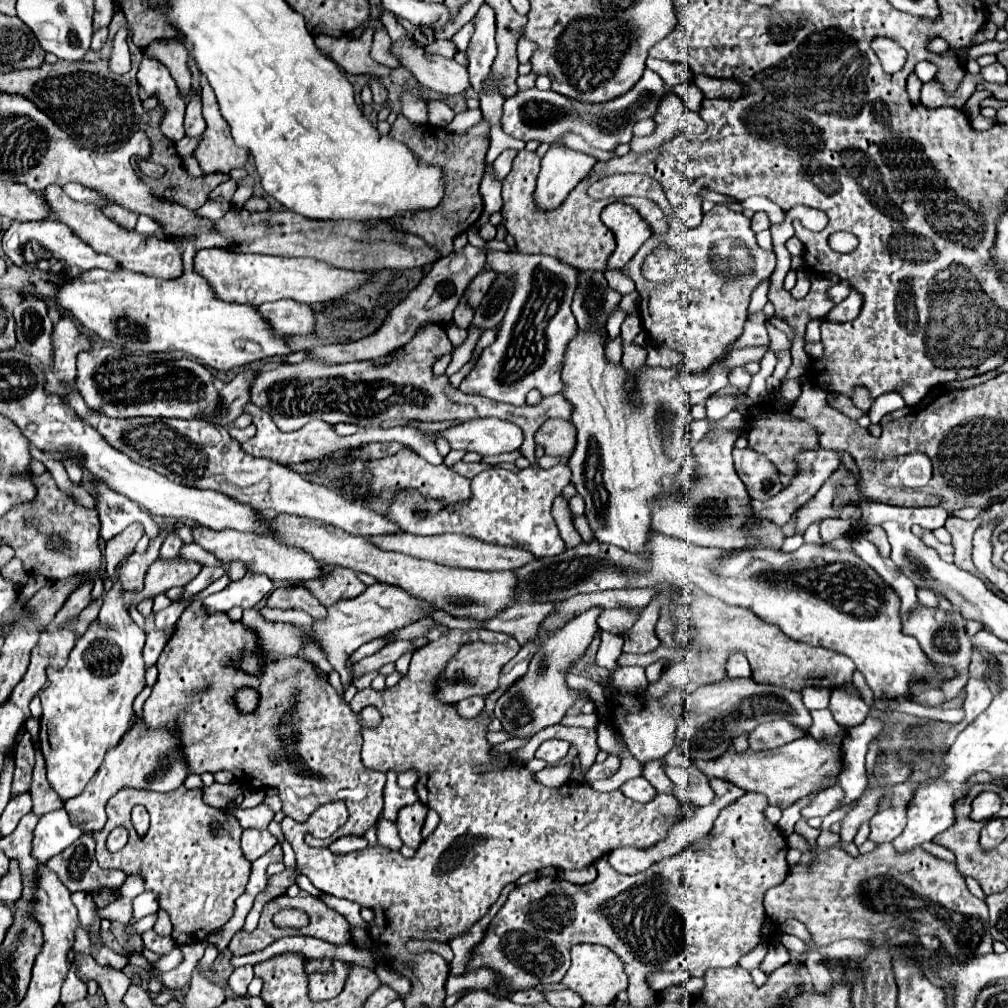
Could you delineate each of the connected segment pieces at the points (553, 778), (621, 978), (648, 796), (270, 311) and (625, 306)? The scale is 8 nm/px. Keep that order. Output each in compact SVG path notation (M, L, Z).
M571 764L567 766L547 766L541 772L535 774L537 782L541 782L547 788L561 788L567 782L567 776L571 774Z
M577 944L571 948L571 968L563 978L563 984L581 998L593 1000L595 988L601 990L599 986L627 984L623 970L611 970L621 966L623 962L609 948L599 944Z
M633 778L633 780L627 780L623 784L623 794L631 800L637 800L637 802L649 802L653 800L653 796L657 794L655 788L645 780L645 778Z
M279 300L259 306L259 312L271 320L271 326L277 334L295 336L315 332L315 314L307 304L295 300Z
M637 291L623 296L619 306L622 310L625 310L627 316L638 314L638 305L640 302L640 296Z

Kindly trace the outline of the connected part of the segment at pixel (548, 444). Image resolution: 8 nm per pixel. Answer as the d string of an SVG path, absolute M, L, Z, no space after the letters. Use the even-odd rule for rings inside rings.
M551 418L539 428L535 442L545 448L547 456L571 458L575 450L575 426L569 420Z

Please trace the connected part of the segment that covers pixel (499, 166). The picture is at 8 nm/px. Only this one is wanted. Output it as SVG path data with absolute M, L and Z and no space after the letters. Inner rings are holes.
M505 150L505 152L493 162L493 166L495 166L495 176L497 176L499 180L503 180L503 178L509 174L515 156L517 156L517 150Z

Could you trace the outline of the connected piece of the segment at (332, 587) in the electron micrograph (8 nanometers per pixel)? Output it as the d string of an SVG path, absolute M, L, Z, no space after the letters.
M335 568L329 572L329 576L305 582L305 586L313 592L313 596L319 598L321 604L331 606L339 598L353 598L359 596L367 586L355 576L355 572L347 568Z

